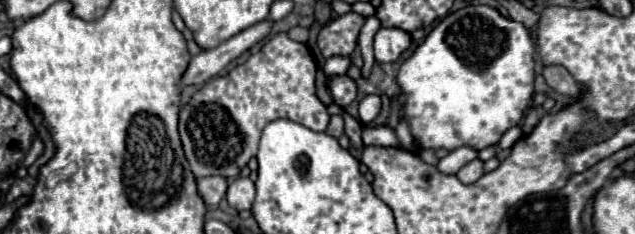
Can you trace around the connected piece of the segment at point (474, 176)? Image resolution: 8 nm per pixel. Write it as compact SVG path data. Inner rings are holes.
M473 159L473 161L471 161L471 163L467 163L465 167L461 167L461 169L459 169L459 173L457 173L459 181L463 181L465 185L475 183L481 175L483 175L483 163L481 163L479 159Z

